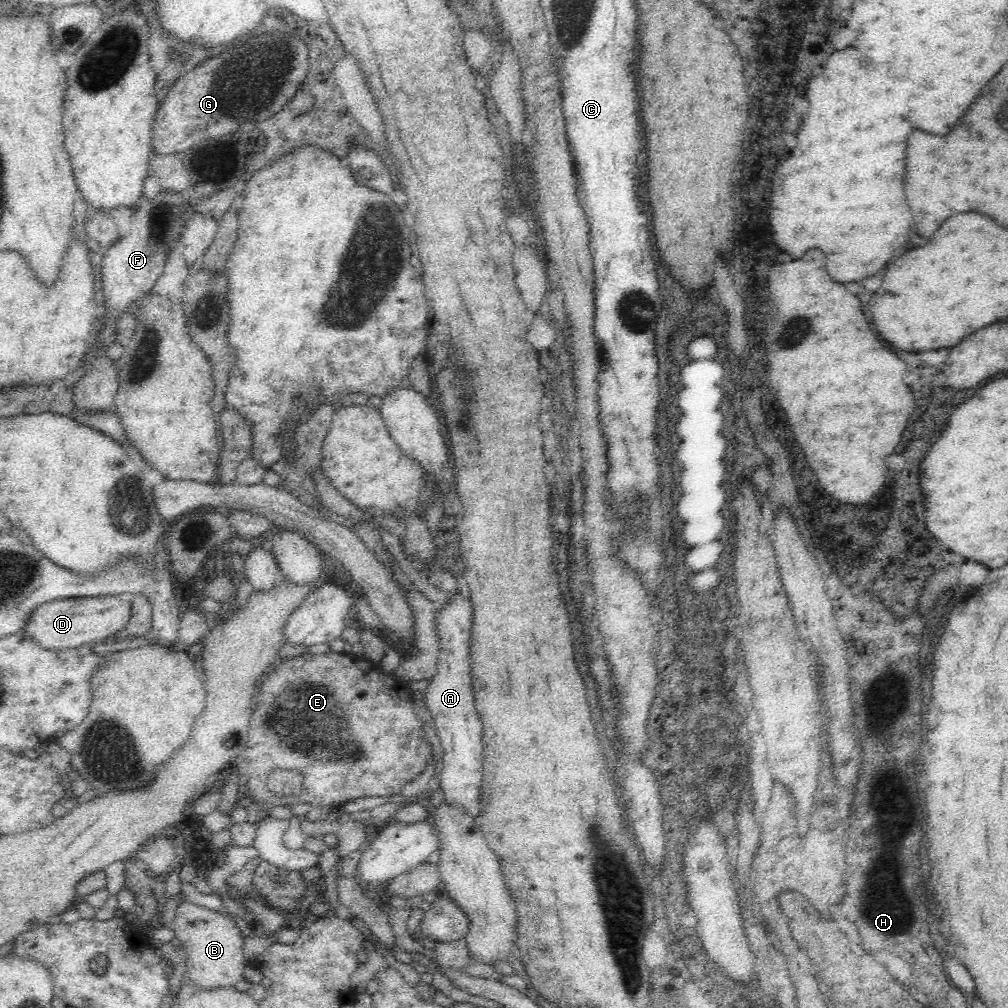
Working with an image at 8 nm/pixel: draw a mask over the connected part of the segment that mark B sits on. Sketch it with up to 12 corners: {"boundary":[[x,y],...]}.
{"boundary":[[185,900],[171,929],[196,989],[230,988],[248,966],[234,917]]}

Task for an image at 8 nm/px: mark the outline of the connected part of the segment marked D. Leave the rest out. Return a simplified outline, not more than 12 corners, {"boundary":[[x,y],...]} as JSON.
{"boundary":[[76,597],[34,608],[21,630],[59,651],[122,630],[130,603]]}

